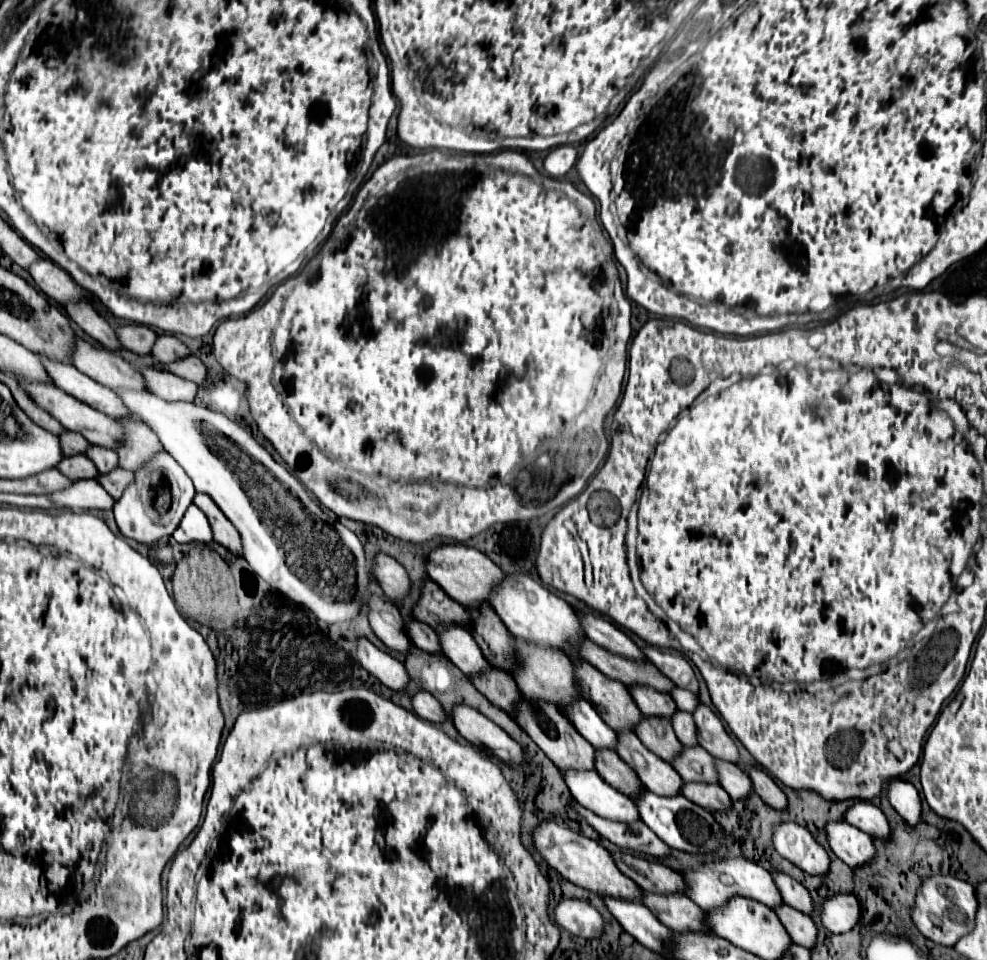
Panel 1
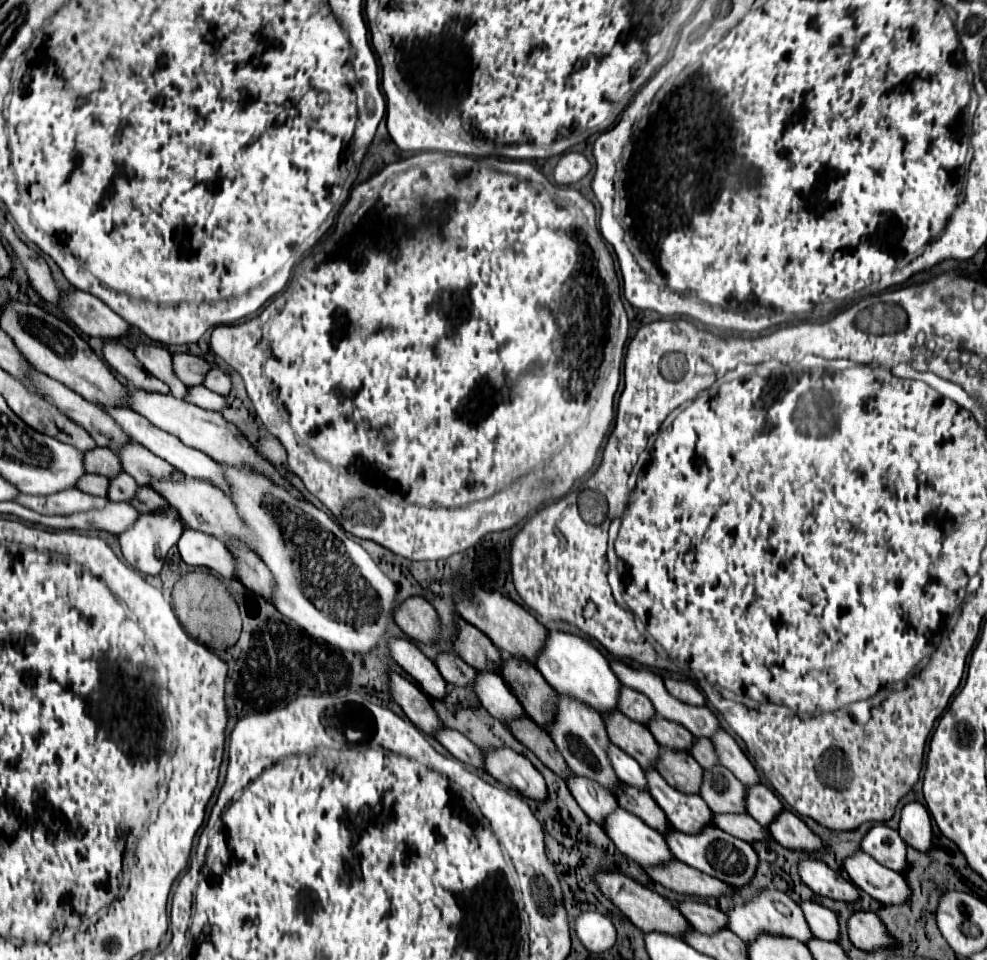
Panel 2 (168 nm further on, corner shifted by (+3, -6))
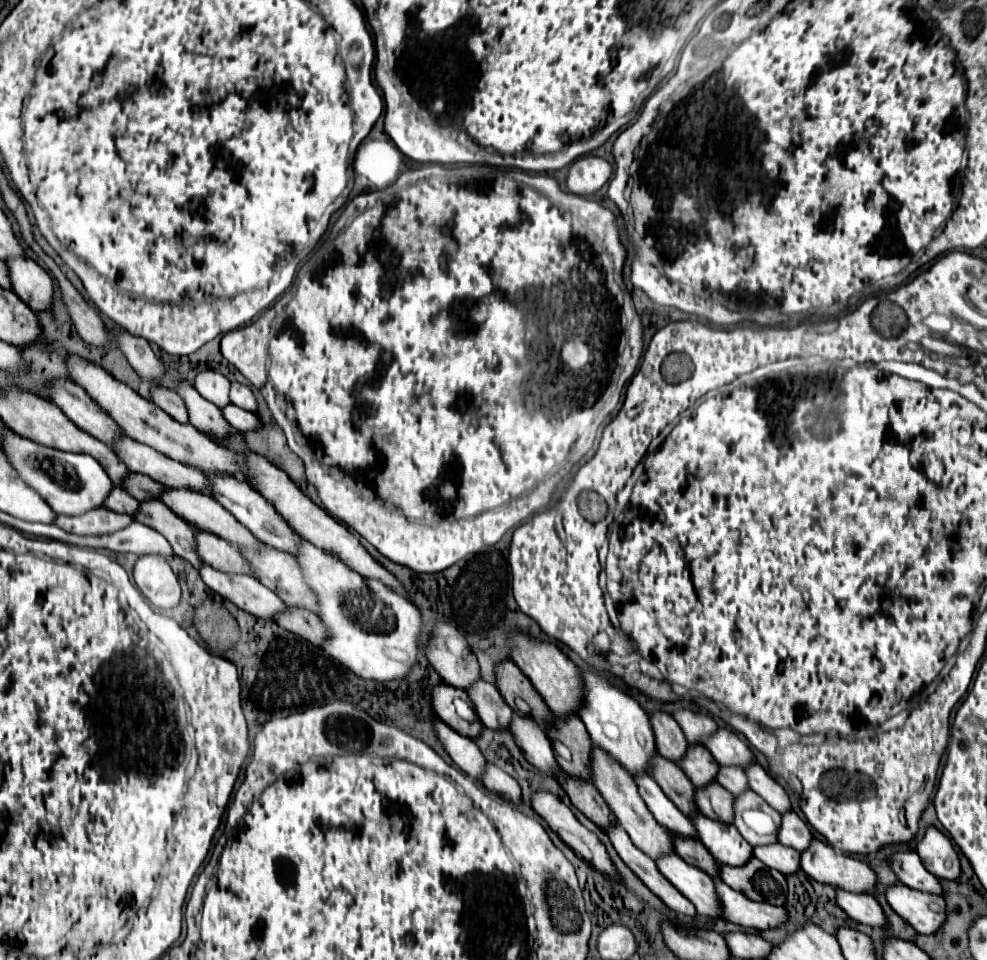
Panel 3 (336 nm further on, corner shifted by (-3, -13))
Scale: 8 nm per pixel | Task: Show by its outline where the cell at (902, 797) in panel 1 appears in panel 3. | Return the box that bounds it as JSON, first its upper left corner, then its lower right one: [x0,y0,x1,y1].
[916,828,960,880]

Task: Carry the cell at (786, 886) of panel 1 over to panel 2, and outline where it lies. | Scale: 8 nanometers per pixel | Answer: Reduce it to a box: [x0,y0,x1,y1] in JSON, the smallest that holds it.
[798,901,838,941]

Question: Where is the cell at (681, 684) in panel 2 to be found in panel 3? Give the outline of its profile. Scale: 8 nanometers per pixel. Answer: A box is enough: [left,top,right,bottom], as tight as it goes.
[674,710,718,746]

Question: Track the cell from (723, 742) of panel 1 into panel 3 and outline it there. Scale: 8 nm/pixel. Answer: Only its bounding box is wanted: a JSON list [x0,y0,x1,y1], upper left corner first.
[746,764,792,814]

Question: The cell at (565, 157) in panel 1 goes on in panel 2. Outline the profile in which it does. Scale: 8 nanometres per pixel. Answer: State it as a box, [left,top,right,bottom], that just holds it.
[554,153,590,185]

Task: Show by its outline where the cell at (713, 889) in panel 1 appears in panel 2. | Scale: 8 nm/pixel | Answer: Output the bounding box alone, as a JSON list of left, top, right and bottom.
[724,889,812,943]

